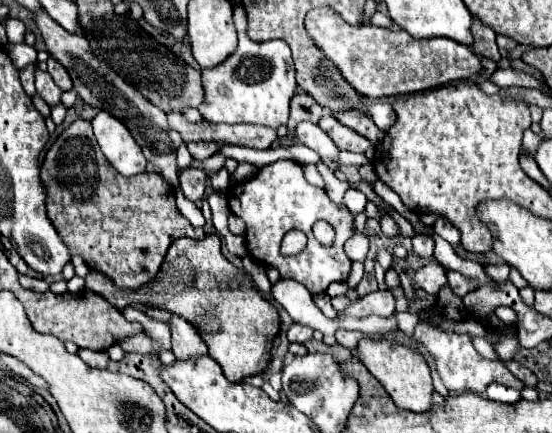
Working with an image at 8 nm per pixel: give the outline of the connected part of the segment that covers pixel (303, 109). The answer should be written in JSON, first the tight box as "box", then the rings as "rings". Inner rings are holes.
{"box":[287,93,323,131],"rings":[[[307,93],[303,95],[295,95],[291,99],[291,115],[289,115],[289,121],[287,121],[287,129],[293,131],[301,121],[311,121],[311,123],[317,123],[323,115],[323,107]]]}

